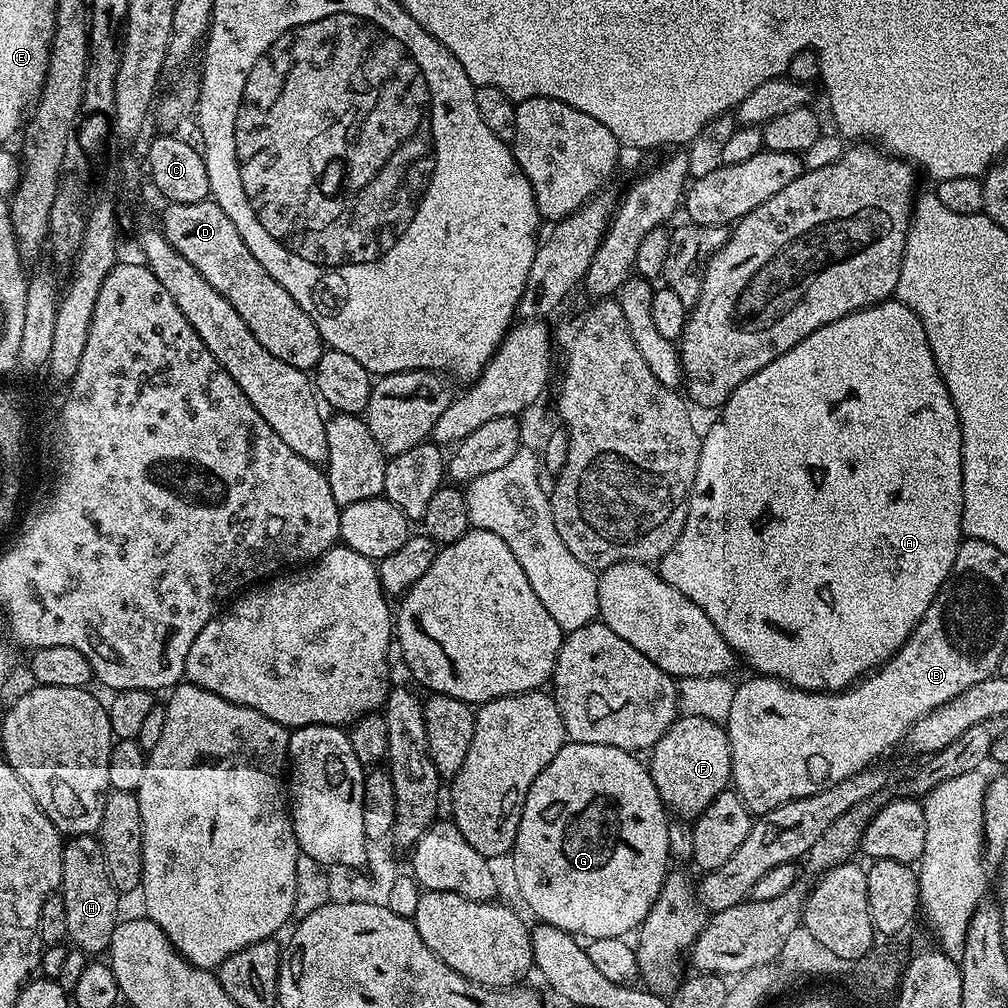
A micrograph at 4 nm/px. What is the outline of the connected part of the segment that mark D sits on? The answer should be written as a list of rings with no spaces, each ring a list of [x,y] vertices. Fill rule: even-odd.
[[[209,198],[189,204],[169,203],[167,207],[162,231],[168,242],[238,310],[239,317],[250,326],[258,342],[287,365],[303,370],[315,369],[326,347],[318,334],[318,326],[314,326],[310,314],[286,294],[282,285],[266,274],[262,262],[250,254],[250,246],[242,242],[238,226],[230,222],[222,206]]]

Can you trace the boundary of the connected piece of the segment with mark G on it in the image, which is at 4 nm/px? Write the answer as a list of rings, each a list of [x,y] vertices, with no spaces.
[[[565,742],[562,750],[558,750],[558,754],[554,754],[550,766],[546,766],[546,770],[542,770],[542,774],[538,774],[538,778],[534,778],[534,786],[530,786],[530,790],[526,794],[518,834],[511,851],[515,863],[515,877],[518,878],[518,887],[522,898],[526,900],[530,909],[534,910],[537,921],[561,928],[563,932],[571,932],[577,938],[588,936],[587,939],[593,941],[611,936],[627,937],[629,935],[627,932],[638,929],[651,907],[654,906],[655,900],[662,890],[664,877],[670,871],[669,823],[669,813],[660,800],[660,795],[654,786],[652,775],[648,772],[645,761],[639,755],[626,750],[618,750],[614,746]]]

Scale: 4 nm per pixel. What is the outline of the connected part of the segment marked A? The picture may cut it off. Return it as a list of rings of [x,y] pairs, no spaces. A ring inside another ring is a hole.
[[[895,298],[883,300],[881,304],[863,308],[854,314],[846,314],[846,318],[838,318],[838,322],[830,322],[826,326],[814,330],[814,334],[810,334],[810,338],[802,338],[802,342],[798,342],[798,346],[794,346],[790,350],[786,350],[786,354],[774,358],[774,362],[770,362],[770,366],[762,366],[762,370],[758,370],[753,376],[746,378],[746,382],[742,382],[742,386],[733,390],[728,401],[719,409],[718,415],[720,417],[709,426],[708,433],[706,431],[703,433],[700,442],[698,470],[692,492],[688,495],[688,517],[682,526],[682,534],[678,538],[678,542],[674,542],[671,550],[658,561],[660,576],[666,582],[670,582],[670,586],[674,586],[674,590],[682,590],[682,594],[686,594],[686,598],[690,598],[690,602],[694,602],[694,606],[702,606],[706,618],[710,618],[710,622],[714,622],[718,634],[722,634],[722,638],[726,638],[732,651],[743,663],[745,660],[752,667],[753,673],[772,676],[776,680],[782,681],[783,684],[789,684],[791,688],[801,688],[807,692],[843,692],[844,689],[853,687],[857,680],[887,662],[908,641],[910,634],[919,626],[920,619],[926,614],[926,610],[930,610],[934,598],[940,592],[940,587],[952,575],[954,558],[962,543],[962,510],[964,509],[962,430],[960,429],[960,419],[954,410],[954,402],[950,398],[948,388],[942,382],[940,371],[934,362],[934,354],[928,345],[926,330],[922,330],[922,322],[918,318],[918,314],[914,314],[914,310],[910,310],[901,300]]]

